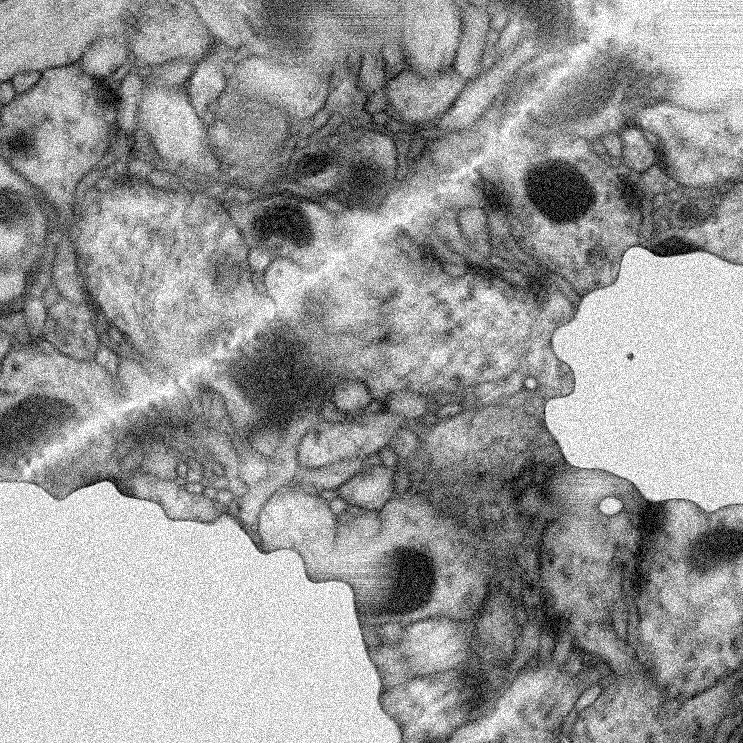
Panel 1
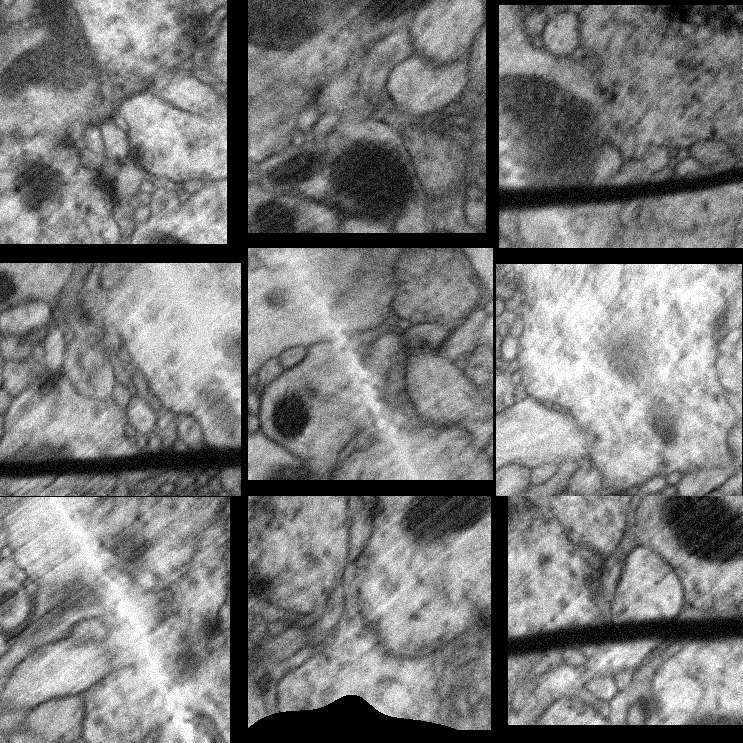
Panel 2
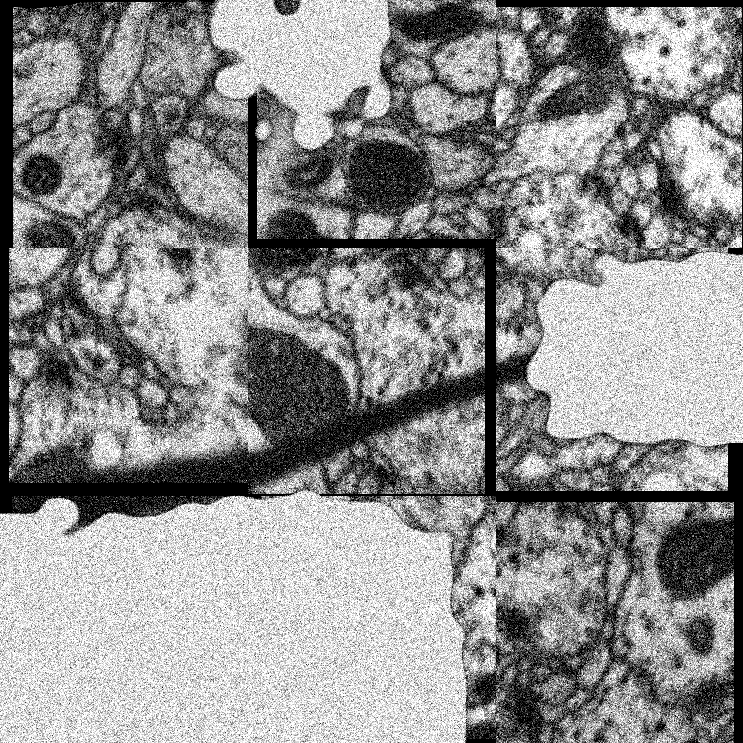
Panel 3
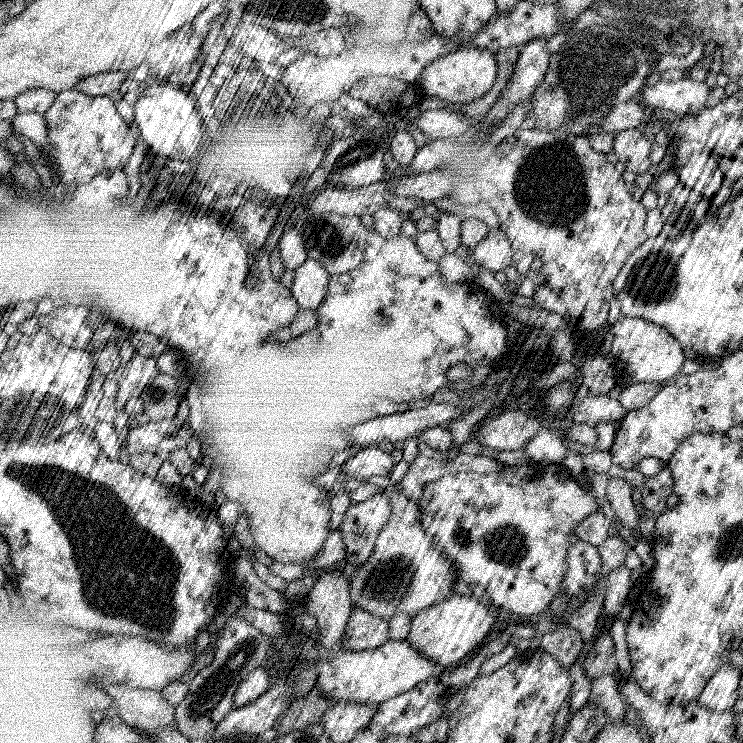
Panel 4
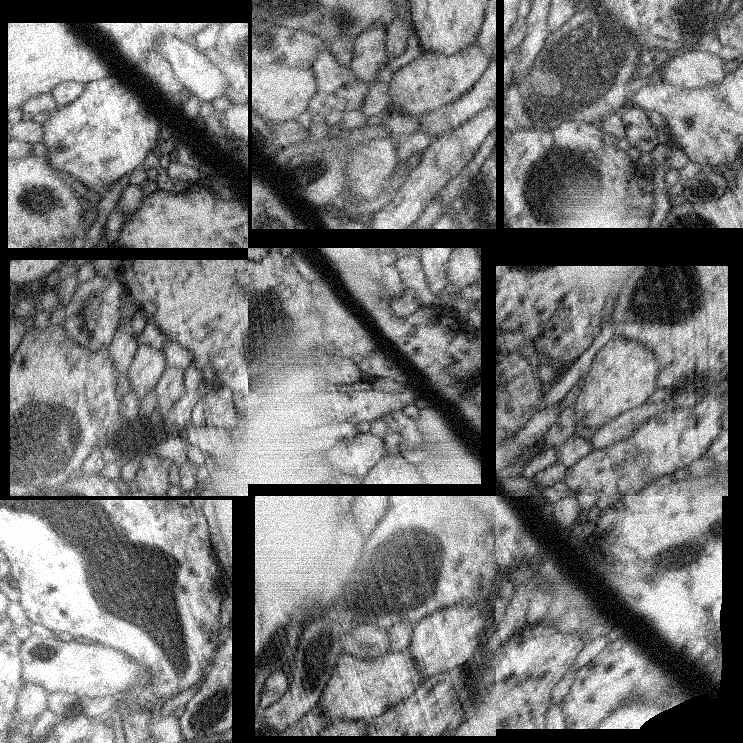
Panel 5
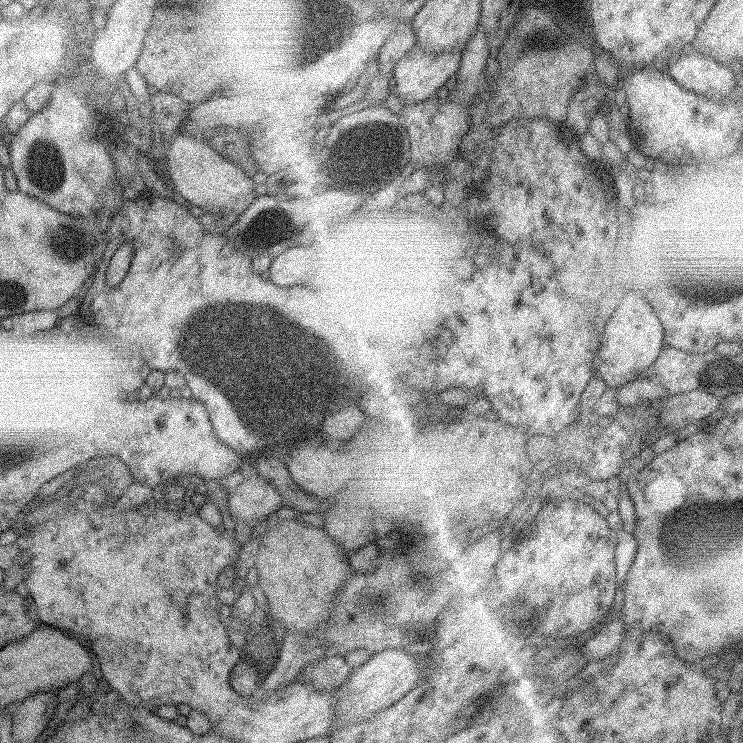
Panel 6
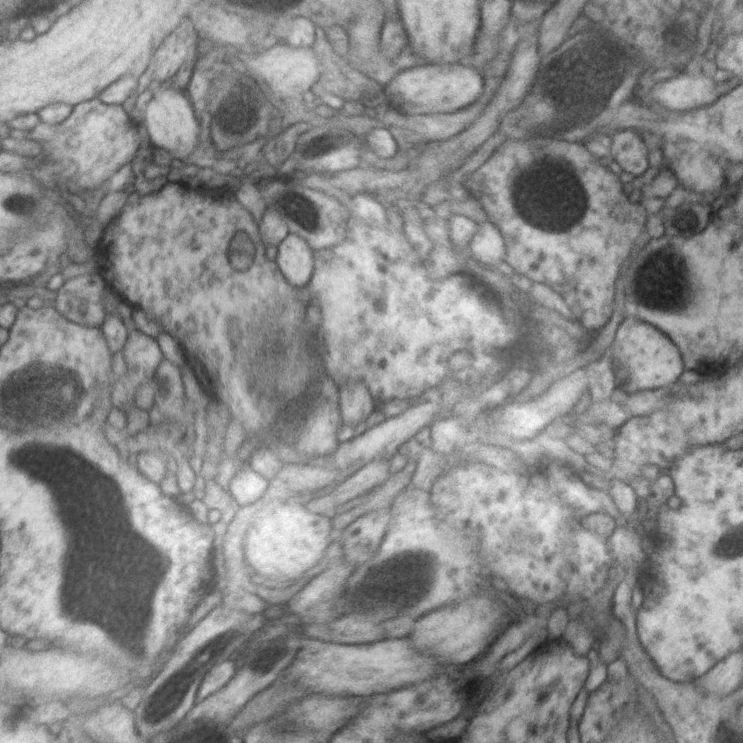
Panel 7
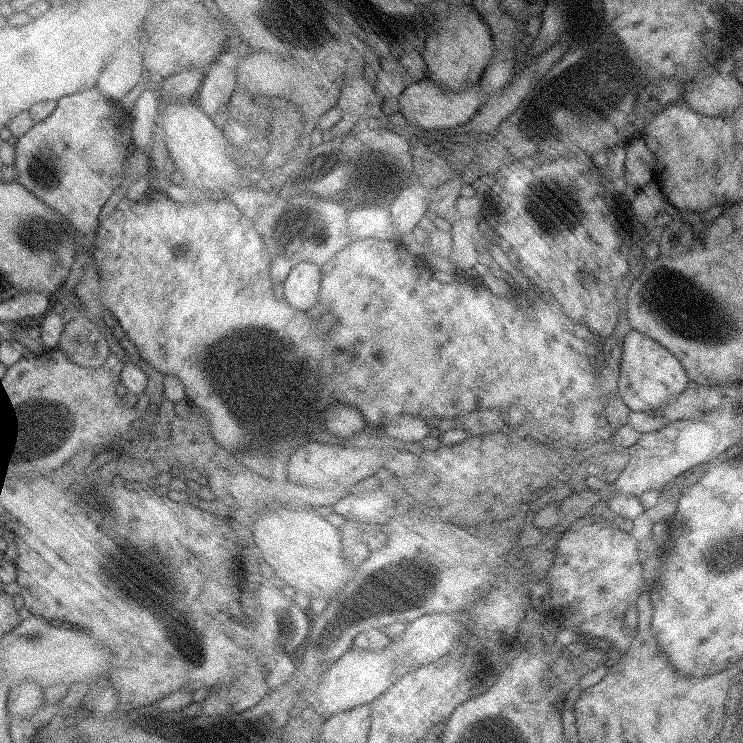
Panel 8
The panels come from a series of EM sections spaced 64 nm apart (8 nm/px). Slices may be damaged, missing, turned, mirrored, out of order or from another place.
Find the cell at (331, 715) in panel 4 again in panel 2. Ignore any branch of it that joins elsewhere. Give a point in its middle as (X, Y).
(57, 721)

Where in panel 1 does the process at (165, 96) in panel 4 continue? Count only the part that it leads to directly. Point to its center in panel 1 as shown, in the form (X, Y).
(169, 119)

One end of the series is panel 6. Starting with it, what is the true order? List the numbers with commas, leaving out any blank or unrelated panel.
6, 3, 2, 8, 1, 5, 7, 4

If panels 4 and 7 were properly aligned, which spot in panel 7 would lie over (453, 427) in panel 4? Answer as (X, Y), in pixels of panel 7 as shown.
(458, 417)

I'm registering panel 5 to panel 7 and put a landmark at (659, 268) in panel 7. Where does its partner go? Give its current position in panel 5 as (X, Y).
(657, 276)

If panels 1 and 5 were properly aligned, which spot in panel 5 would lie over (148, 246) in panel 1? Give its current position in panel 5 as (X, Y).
(192, 243)

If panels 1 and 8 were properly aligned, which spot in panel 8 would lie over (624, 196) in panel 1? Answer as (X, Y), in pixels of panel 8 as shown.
(617, 216)

